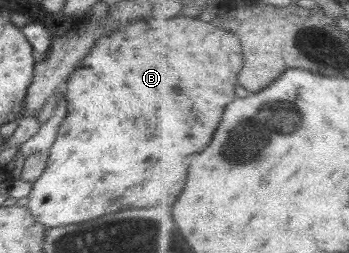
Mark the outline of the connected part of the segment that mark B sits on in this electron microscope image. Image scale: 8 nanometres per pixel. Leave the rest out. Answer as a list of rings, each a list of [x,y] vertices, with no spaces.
[[[175,17],[175,21],[137,21],[113,35],[99,37],[91,55],[87,55],[81,61],[79,69],[75,69],[75,73],[68,77],[67,85],[62,85],[62,87],[67,87],[65,99],[69,101],[69,111],[67,111],[69,115],[63,119],[63,123],[59,127],[57,141],[53,143],[53,147],[49,151],[51,155],[48,157],[43,173],[37,181],[32,183],[32,191],[28,195],[29,201],[25,205],[32,216],[45,227],[59,227],[59,225],[91,221],[91,219],[103,217],[107,213],[119,211],[123,207],[137,207],[137,209],[139,207],[161,207],[161,205],[169,207],[169,205],[177,203],[177,199],[181,197],[183,189],[189,183],[189,169],[193,163],[191,157],[203,153],[211,145],[217,129],[223,123],[227,105],[237,99],[239,73],[245,67],[245,55],[243,55],[245,48],[241,41],[242,37],[233,31],[219,29],[217,25],[207,25],[207,21],[191,21],[189,17]]]

